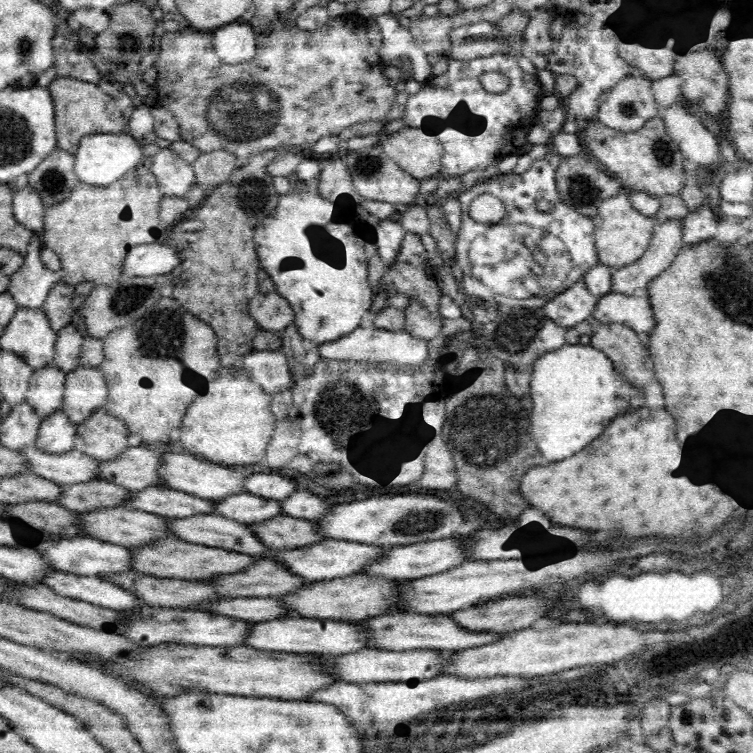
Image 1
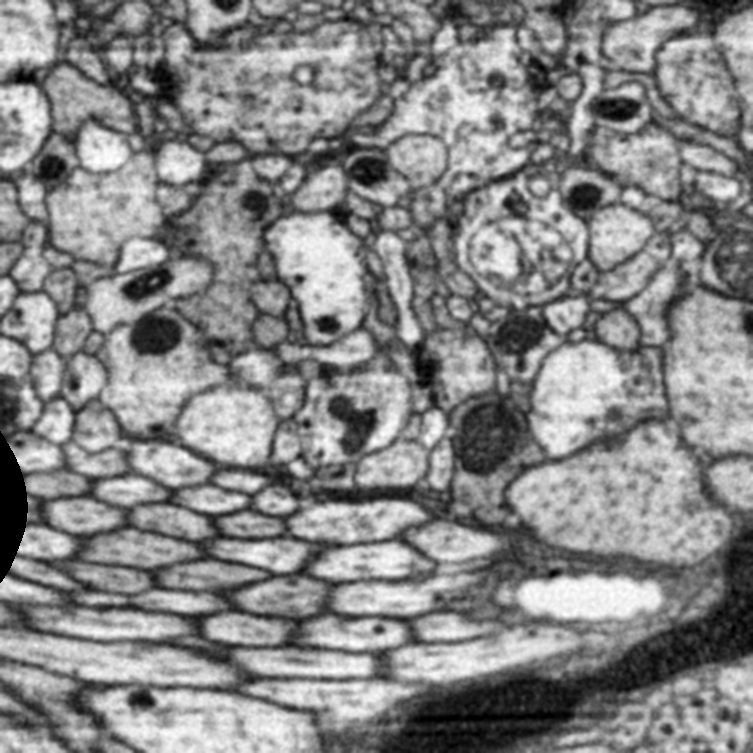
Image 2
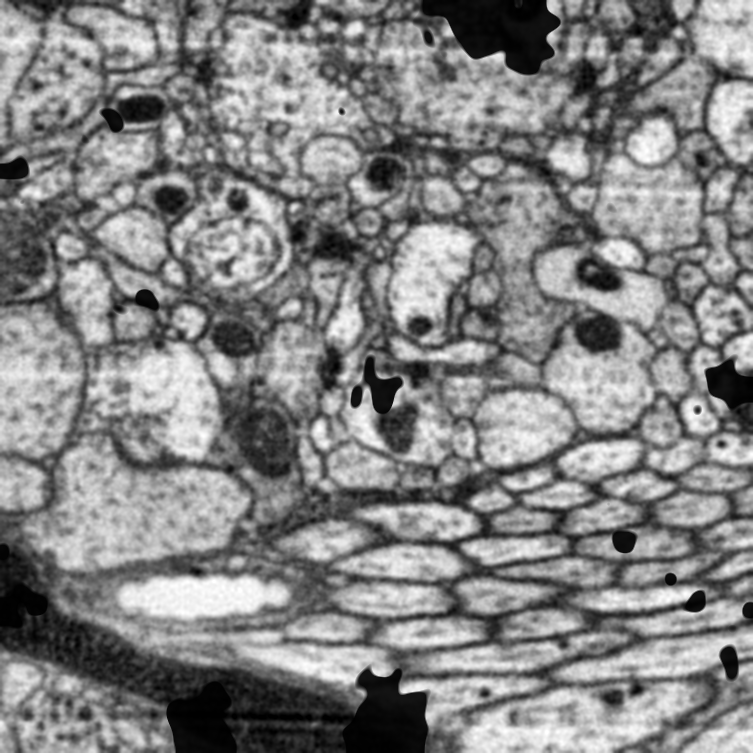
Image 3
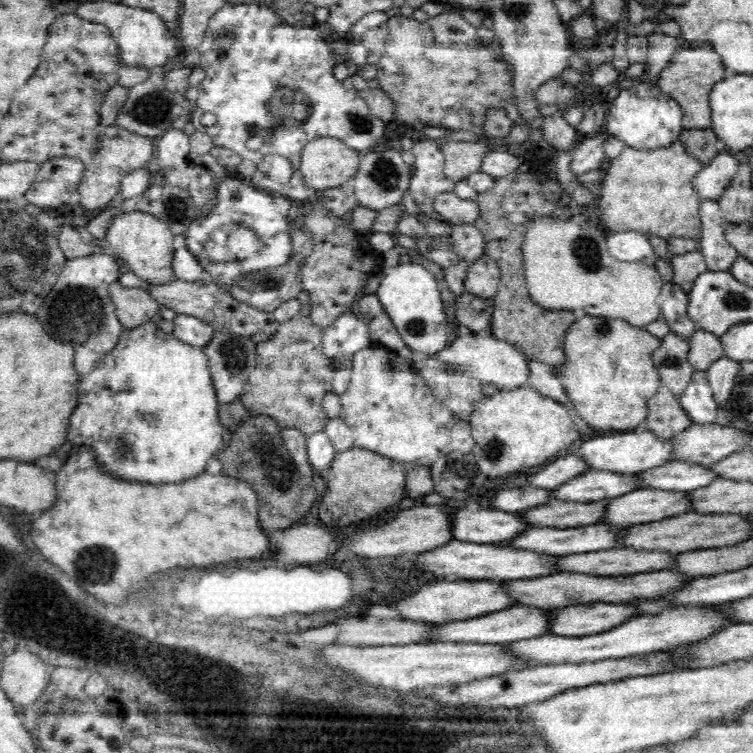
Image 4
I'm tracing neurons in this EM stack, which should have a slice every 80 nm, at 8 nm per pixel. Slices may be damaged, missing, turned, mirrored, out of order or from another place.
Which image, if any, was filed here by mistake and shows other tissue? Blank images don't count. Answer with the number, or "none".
none

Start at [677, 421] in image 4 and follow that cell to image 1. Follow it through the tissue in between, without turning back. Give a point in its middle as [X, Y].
[103, 437]

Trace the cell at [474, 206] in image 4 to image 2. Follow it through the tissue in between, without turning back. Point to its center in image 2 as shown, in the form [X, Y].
[326, 188]

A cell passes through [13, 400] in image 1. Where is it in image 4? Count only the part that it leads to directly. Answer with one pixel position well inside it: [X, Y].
[746, 342]

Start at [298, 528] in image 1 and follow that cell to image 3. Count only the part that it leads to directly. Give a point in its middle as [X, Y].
[516, 521]

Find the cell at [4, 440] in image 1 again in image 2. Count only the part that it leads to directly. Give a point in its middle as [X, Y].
[30, 406]

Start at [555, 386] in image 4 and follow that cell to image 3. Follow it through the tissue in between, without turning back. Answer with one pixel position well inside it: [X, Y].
[521, 372]

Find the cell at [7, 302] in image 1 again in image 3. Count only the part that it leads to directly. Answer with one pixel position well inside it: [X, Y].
[752, 288]

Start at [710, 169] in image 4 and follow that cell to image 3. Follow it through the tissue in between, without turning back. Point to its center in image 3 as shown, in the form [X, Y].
[717, 190]

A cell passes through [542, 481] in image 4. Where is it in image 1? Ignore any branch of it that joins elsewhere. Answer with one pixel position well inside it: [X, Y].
[271, 486]

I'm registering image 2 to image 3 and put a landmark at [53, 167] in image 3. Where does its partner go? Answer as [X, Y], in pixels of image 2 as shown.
[699, 167]

